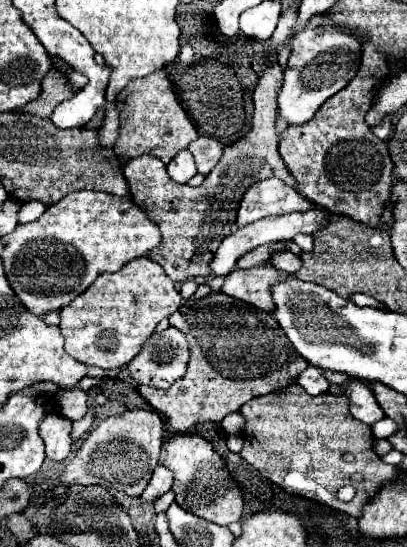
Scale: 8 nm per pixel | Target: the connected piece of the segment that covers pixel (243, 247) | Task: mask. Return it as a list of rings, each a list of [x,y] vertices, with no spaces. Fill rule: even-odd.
[[[314,207],[312,211],[306,211],[306,213],[292,213],[292,215],[282,215],[282,217],[268,217],[268,219],[260,219],[256,223],[250,223],[250,225],[246,225],[242,229],[236,229],[232,235],[228,235],[220,243],[218,251],[214,253],[214,259],[210,261],[210,269],[212,269],[210,275],[214,275],[214,277],[218,277],[218,275],[220,277],[226,277],[230,271],[234,271],[236,261],[242,255],[246,255],[248,251],[252,251],[252,249],[256,249],[260,245],[266,245],[266,243],[292,239],[296,233],[314,233],[320,227],[324,227],[324,223],[326,223],[326,211]]]

